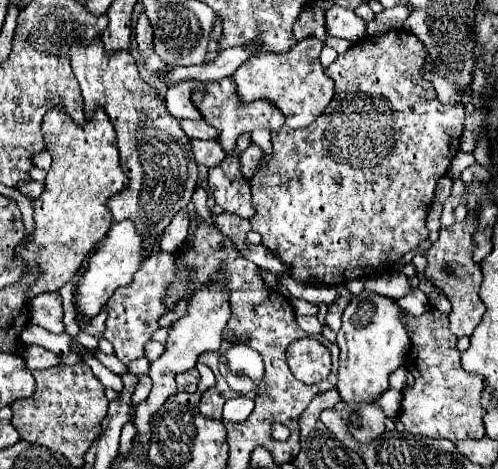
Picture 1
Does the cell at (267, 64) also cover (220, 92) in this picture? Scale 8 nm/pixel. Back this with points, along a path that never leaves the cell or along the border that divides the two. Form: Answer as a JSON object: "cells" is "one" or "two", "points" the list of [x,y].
{"cells":"two","points":[[233,76],[234,81],[236,81],[236,91],[240,101],[249,103],[269,99],[269,102],[272,102],[273,106],[275,106]]}

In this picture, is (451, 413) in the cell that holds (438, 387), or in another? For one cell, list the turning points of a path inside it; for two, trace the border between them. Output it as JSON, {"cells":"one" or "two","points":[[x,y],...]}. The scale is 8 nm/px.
{"cells":"one","points":[[443,401]]}

